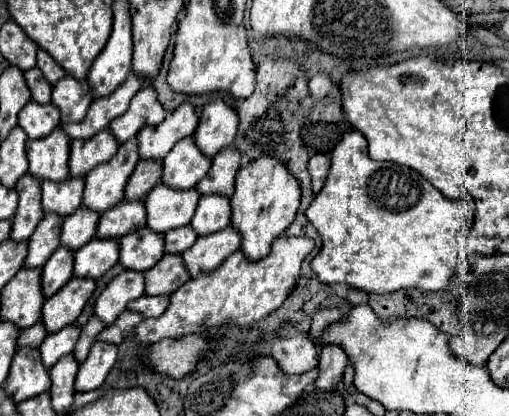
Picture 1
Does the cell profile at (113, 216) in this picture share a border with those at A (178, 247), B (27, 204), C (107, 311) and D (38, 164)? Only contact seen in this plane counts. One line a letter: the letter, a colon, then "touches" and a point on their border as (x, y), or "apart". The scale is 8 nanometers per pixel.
A: apart
B: apart
C: apart
D: apart

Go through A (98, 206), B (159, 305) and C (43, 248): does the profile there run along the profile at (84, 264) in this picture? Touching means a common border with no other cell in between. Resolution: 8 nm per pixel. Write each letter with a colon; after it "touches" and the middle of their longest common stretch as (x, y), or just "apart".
A: apart
B: apart
C: apart

